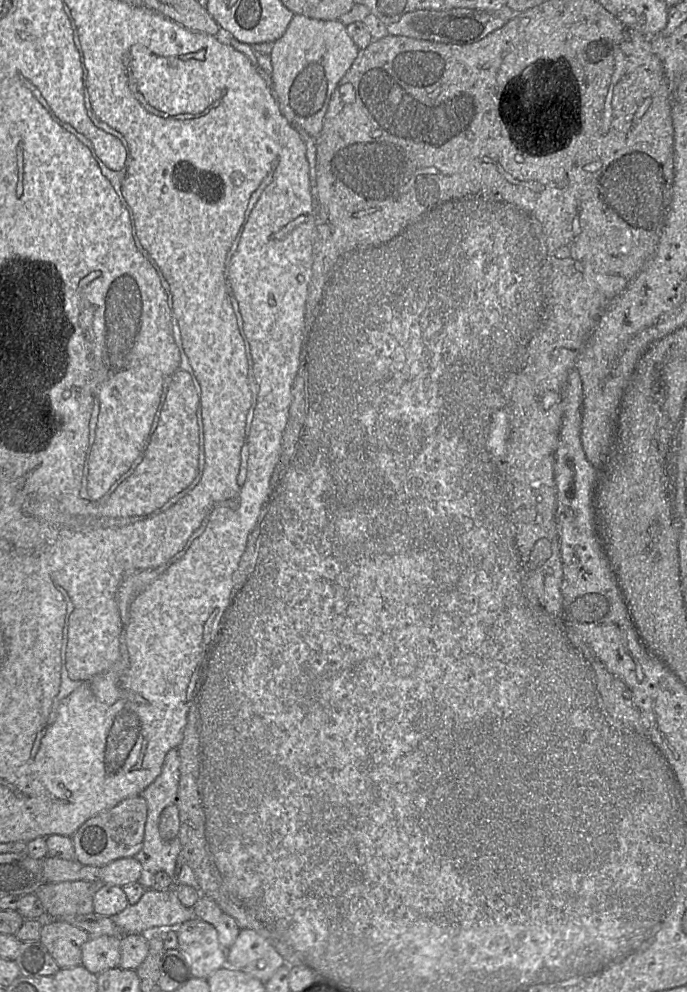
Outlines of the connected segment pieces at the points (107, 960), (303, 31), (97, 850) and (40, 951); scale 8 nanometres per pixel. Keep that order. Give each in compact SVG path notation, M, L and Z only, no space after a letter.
M121 935L91 936L82 945L82 963L88 971L98 975L119 967Z
M300 14L293 16L270 54L273 93L283 116L291 125L314 139L319 135L333 92L359 50L338 19L318 20Z
M142 795L129 797L85 821L71 836L75 859L82 865L102 867L123 857L134 857L142 848L147 803Z
M24 941L14 959L21 976L53 976L60 967L41 941Z

